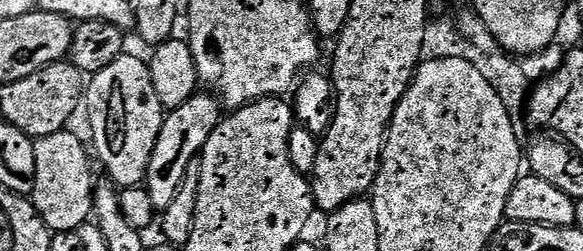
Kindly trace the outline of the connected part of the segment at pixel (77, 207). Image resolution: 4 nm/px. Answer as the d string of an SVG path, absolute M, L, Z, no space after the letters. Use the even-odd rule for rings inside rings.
M66 129L59 133L51 133L47 137L36 140L33 148L35 149L35 185L31 202L39 213L39 217L49 228L50 232L75 231L85 223L90 222L94 214L93 193L95 188L95 178L93 179L93 167L89 164L91 151L77 135L72 135L72 130Z

